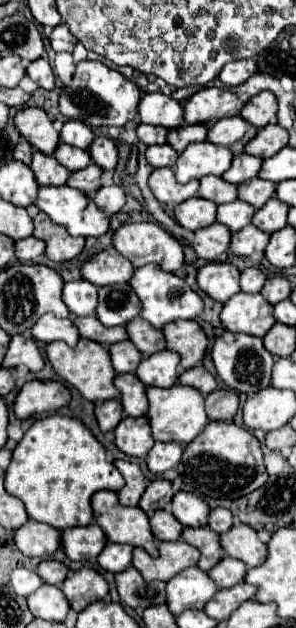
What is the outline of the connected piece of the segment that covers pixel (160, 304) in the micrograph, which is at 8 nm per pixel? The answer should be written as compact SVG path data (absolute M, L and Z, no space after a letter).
M145 265L141 269L135 269L135 273L129 279L129 285L141 299L141 319L149 321L153 327L161 329L163 325L177 321L177 319L197 319L203 313L203 301L201 297L177 275L161 271L157 265Z

